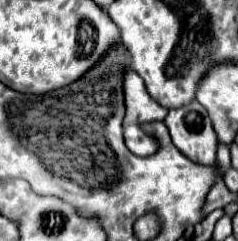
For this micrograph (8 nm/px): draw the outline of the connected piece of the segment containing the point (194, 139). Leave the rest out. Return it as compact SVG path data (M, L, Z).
M192 101L184 107L172 109L164 119L172 143L192 161L202 165L212 165L216 161L216 133L206 109Z

